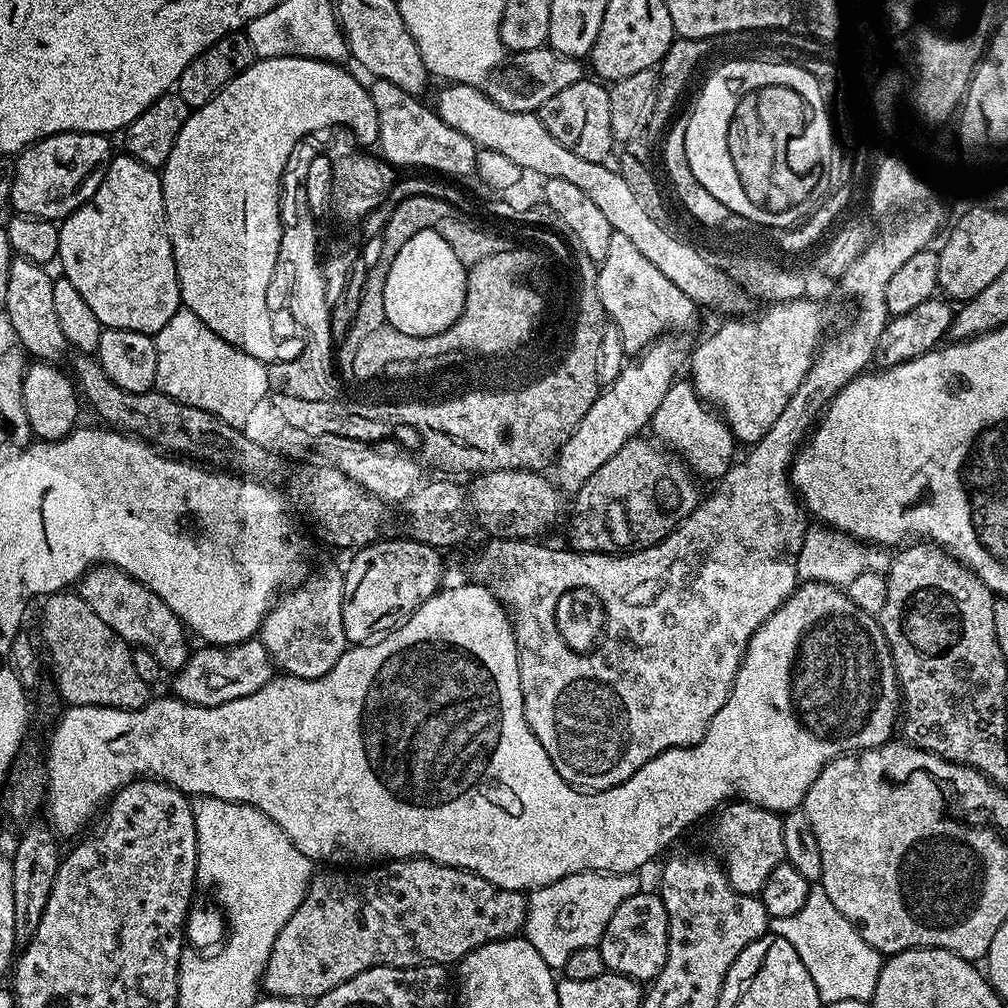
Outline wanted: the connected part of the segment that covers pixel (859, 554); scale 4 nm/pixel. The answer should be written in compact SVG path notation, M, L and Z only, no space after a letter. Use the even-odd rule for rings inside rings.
M827 526L815 527L809 527L805 531L802 550L798 554L797 581L832 584L835 588L844 590L850 582L854 582L854 578L859 578L862 574L887 573L892 567L893 553L891 551L861 542L849 536L847 532L837 532L836 529Z

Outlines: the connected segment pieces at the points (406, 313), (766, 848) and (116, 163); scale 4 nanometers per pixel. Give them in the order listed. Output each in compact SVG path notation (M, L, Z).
M435 227L424 229L405 243L402 250L398 251L393 266L390 267L384 296L384 319L394 330L400 330L402 334L433 336L454 326L454 322L464 309L467 289L467 267L465 264L458 260L449 243L436 232Z
M732 802L721 807L716 818L716 836L728 855L726 871L730 886L734 886L736 892L756 896L762 890L766 878L770 878L770 870L785 863L781 817L757 804Z
M127 154L113 155L98 190L78 210L58 224L58 264L64 267L63 279L69 280L82 294L86 306L94 310L104 328L121 328L154 334L174 318L182 306L180 283L174 266L168 225L164 223L164 199L160 172Z

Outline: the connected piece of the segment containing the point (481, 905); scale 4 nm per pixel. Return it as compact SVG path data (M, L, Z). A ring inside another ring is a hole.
M413 856L410 860L389 860L379 866L368 866L365 872L348 872L352 870L324 870L317 871L312 881L308 883L308 892L302 898L298 910L290 914L290 922L282 926L278 938L274 942L274 950L270 952L270 958L264 967L262 988L267 995L280 996L284 1000L315 1001L317 996L334 990L342 982L362 974L368 968L413 968L419 964L455 965L468 952L472 952L478 946L489 944L495 940L509 940L523 929L524 920L528 916L528 896L524 892L511 892L508 888L497 888L486 878L482 878L476 872L467 872L465 868L455 868L439 864L433 860L423 860L421 856Z

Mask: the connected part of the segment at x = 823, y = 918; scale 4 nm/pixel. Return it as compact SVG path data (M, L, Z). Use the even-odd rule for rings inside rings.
M818 882L809 887L802 910L787 918L770 918L769 931L786 938L798 951L818 990L821 1003L871 1001L883 968L883 955L874 950L858 934L856 927L839 913L827 897L825 888Z

